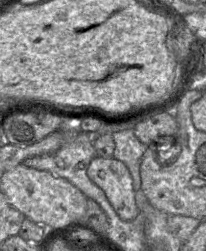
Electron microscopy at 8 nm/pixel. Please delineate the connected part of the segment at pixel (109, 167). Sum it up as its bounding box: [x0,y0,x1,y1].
[87,156,139,221]

